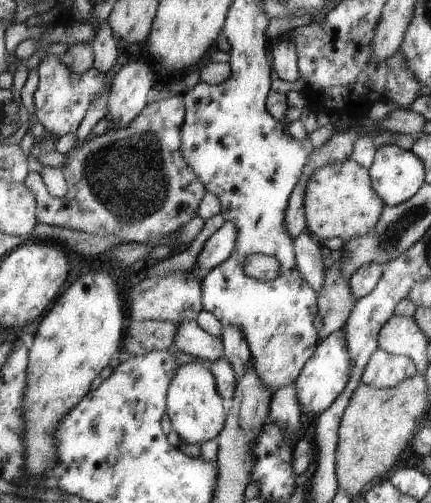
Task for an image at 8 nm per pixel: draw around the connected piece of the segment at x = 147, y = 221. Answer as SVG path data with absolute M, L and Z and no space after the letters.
M182 95L174 96L169 99L159 100L146 104L146 107L132 120L130 125L119 130L108 130L106 133L94 137L89 141L84 141L82 147L71 149L67 155L67 163L62 168L68 184L68 193L63 198L55 198L50 195L44 185L42 176L38 172L30 172L24 183L32 189L36 197L38 223L49 226L58 226L71 230L86 232L100 237L115 235L124 243L136 242L137 244L146 244L156 238L164 238L165 236L173 235L178 232L184 224L187 224L194 215L197 215L198 203L204 197L204 184L200 181L198 174L188 165L187 158L183 156L182 146L182 129L186 123L186 102Z

